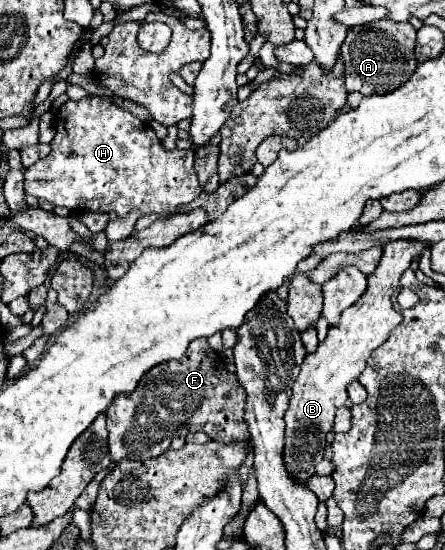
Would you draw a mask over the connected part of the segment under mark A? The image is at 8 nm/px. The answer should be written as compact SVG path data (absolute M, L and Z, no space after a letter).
M374 20L372 24L350 28L346 34L346 40L340 48L340 56L344 60L344 82L348 92L360 92L362 96L374 96L374 94L388 94L400 88L418 68L418 62L414 58L414 42L416 42L416 30L410 22L392 22L392 20Z

